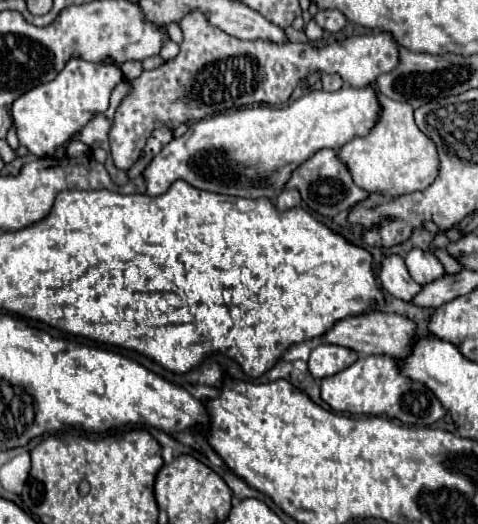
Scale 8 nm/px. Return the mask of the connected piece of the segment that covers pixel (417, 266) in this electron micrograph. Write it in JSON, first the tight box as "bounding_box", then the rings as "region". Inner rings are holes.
{"bounding_box":[405,249,445,285],"region":[[[411,249],[405,255],[405,265],[413,281],[417,281],[419,285],[425,285],[427,281],[433,281],[435,277],[441,277],[445,273],[437,257],[431,251],[423,251],[423,249]]]}

